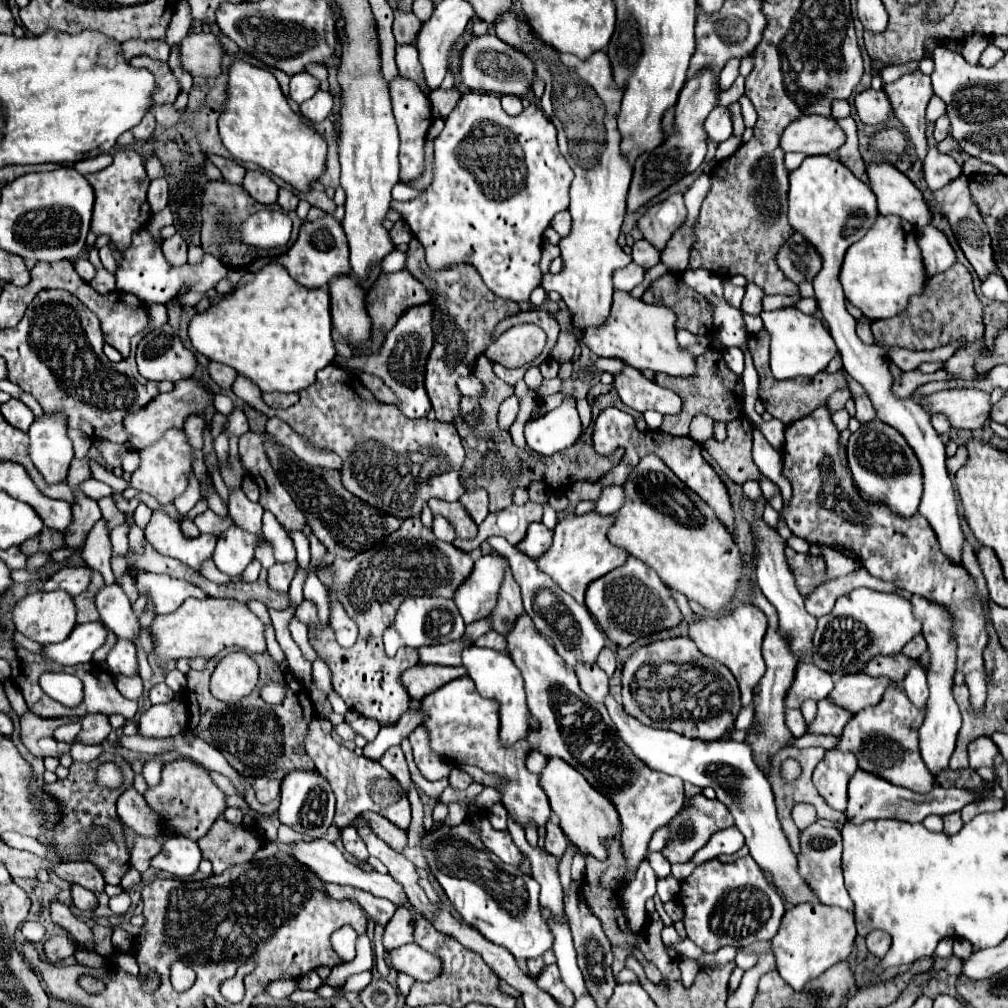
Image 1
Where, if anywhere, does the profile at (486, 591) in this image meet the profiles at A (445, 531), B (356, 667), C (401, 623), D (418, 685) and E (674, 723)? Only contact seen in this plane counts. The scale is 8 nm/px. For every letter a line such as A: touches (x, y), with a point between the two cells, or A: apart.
A: apart
B: touches (463, 580)
C: touches (458, 611)
D: apart
E: apart

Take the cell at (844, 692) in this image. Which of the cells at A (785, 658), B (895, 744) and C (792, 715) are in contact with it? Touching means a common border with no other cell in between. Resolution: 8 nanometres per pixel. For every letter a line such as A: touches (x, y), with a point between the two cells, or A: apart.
A: apart
B: touches (878, 702)
C: apart

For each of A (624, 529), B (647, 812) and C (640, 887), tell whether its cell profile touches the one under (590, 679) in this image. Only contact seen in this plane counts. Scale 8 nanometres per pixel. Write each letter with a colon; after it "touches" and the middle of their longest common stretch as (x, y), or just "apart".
A: apart
B: touches (584, 692)
C: apart

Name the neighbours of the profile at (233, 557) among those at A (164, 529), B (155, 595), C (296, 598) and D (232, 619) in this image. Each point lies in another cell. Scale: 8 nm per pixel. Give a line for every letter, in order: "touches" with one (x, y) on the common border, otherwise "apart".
A: touches (214, 547)
B: apart
C: apart
D: apart

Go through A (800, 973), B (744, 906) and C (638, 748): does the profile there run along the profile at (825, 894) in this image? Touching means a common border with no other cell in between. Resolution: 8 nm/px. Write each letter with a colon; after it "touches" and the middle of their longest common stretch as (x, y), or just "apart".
A: touches (836, 906)
B: apart
C: touches (805, 879)

